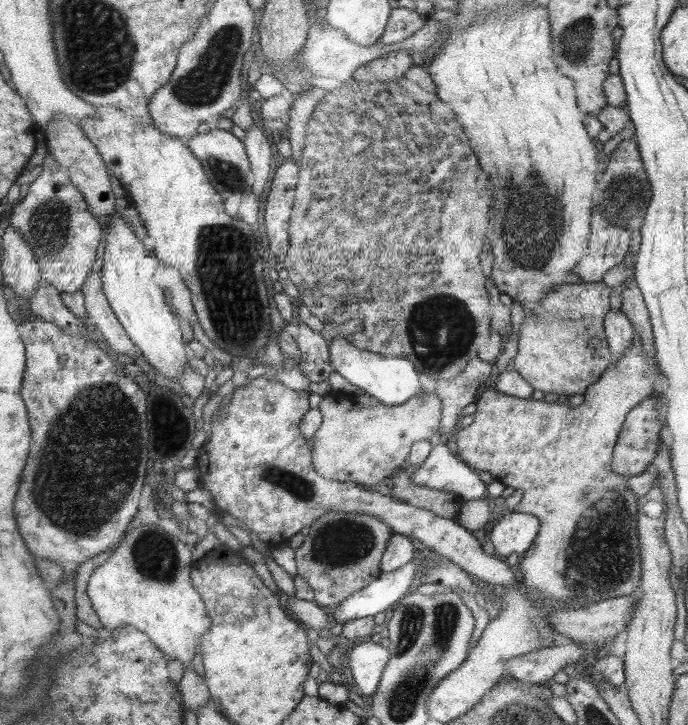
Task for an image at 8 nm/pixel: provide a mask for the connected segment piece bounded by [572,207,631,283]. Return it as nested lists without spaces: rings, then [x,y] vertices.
[[[597,207],[591,209],[591,249],[572,267],[583,283],[597,283],[605,272],[620,264],[627,254],[630,234],[619,225],[603,219]]]

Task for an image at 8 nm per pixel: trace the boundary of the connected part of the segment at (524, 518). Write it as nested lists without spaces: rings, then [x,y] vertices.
[[[507,512],[490,532],[491,546],[499,558],[509,554],[522,556],[531,547],[539,528],[535,516],[523,512]]]

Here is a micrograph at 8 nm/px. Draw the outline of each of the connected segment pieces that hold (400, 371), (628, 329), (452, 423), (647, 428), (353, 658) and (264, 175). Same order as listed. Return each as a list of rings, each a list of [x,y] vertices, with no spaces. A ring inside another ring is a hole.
[[[345,337],[331,338],[330,361],[335,373],[343,377],[349,384],[363,390],[365,396],[379,400],[381,404],[387,404],[387,406],[403,404],[422,392],[418,372],[409,360],[395,356],[383,356],[360,349],[352,345]]]
[[[619,309],[617,312],[607,312],[606,320],[603,320],[606,325],[606,337],[610,344],[611,364],[615,364],[623,352],[631,346],[634,330],[631,322],[627,320]]]
[[[475,357],[454,378],[435,382],[434,392],[442,401],[441,423],[438,425],[439,438],[449,437],[456,428],[461,410],[475,401],[477,388],[491,374],[491,363]]]
[[[661,390],[651,392],[650,396],[643,398],[639,404],[627,412],[622,430],[619,431],[614,448],[614,458],[611,459],[611,472],[621,476],[632,477],[644,472],[651,459],[657,455],[659,449],[659,432],[664,426],[663,406],[659,404],[657,395],[662,397]]]
[[[363,641],[363,644],[355,644],[348,656],[347,664],[355,682],[355,688],[362,695],[370,697],[375,692],[383,667],[391,656],[388,647],[384,648],[372,641]]]
[[[252,124],[244,134],[243,144],[246,144],[247,158],[250,161],[252,184],[249,188],[257,196],[263,192],[269,178],[271,164],[271,142],[267,133],[259,126]]]

